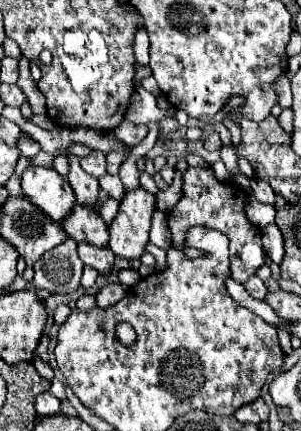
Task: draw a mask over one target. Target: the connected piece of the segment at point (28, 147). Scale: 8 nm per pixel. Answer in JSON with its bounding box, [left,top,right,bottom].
[19,133,41,158]

